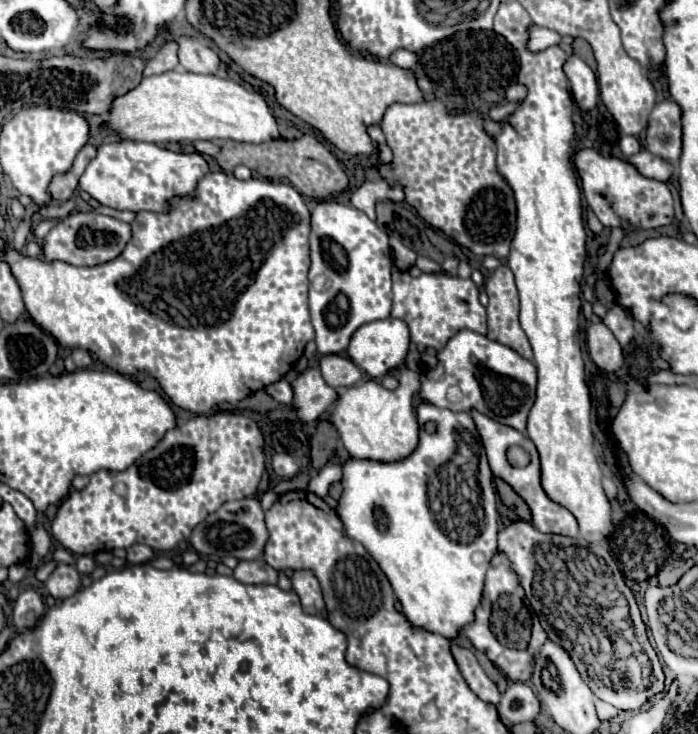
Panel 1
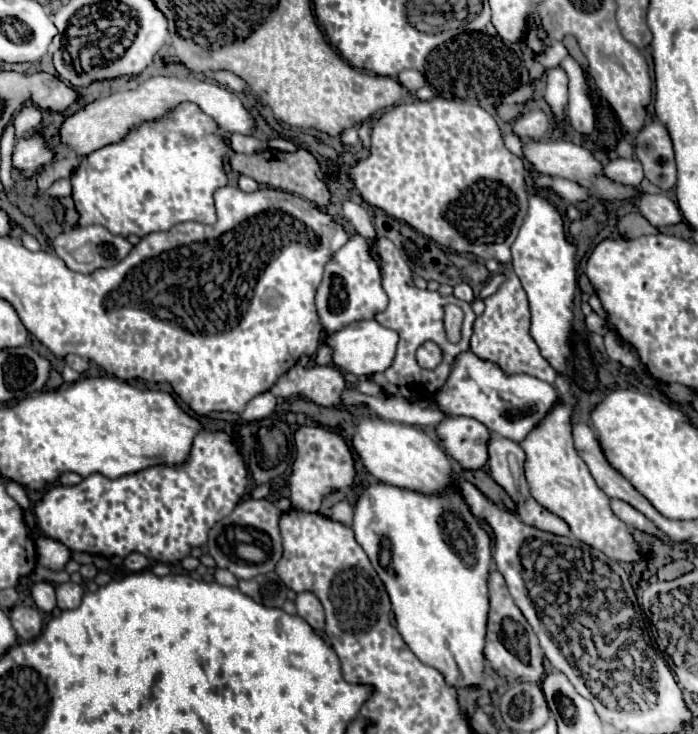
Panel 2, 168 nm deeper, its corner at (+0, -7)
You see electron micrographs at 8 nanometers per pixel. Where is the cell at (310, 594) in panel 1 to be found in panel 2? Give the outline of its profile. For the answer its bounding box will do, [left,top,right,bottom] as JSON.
[295,592,325,632]

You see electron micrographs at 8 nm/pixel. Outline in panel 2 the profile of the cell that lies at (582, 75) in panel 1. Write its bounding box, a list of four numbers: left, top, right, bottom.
[561,56,595,134]

